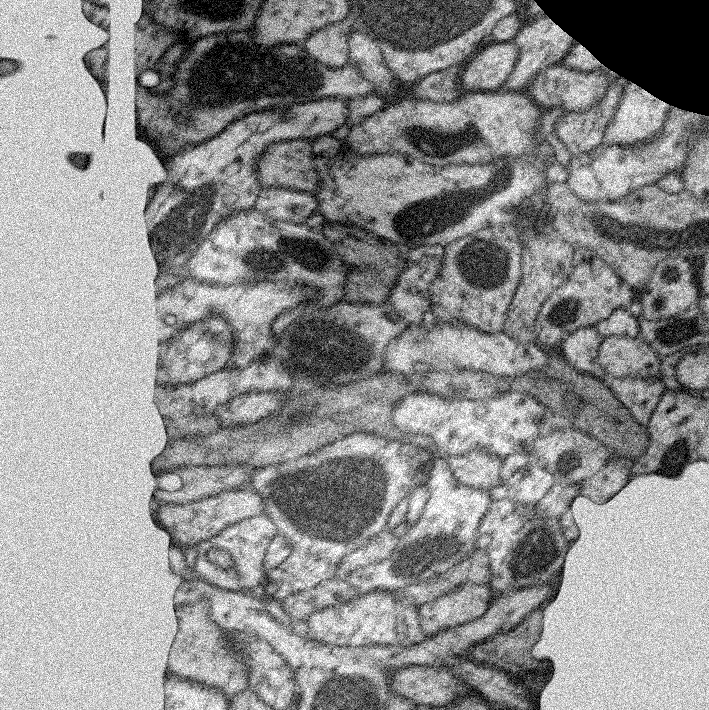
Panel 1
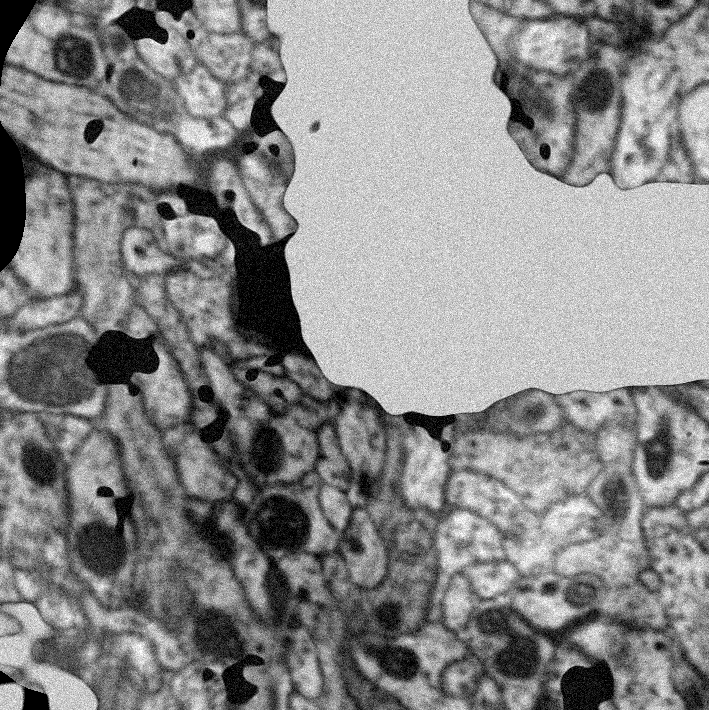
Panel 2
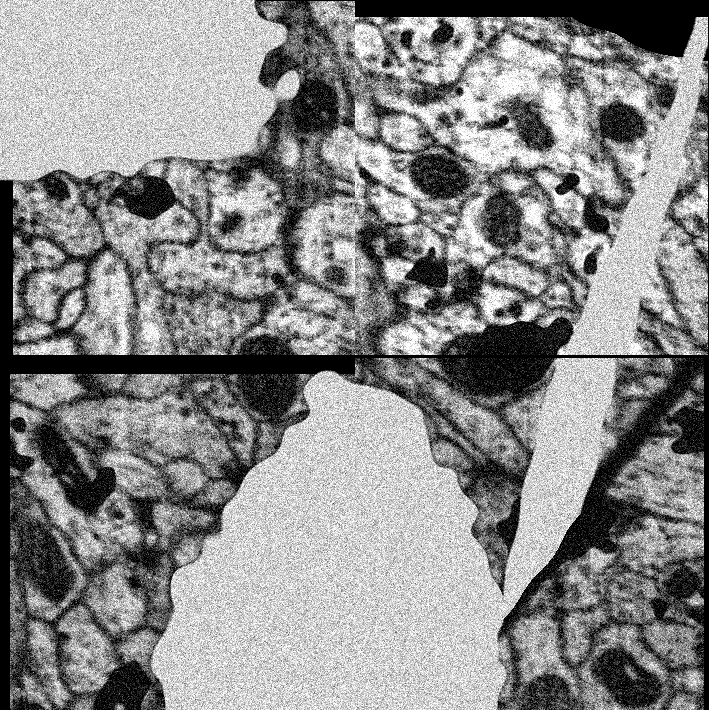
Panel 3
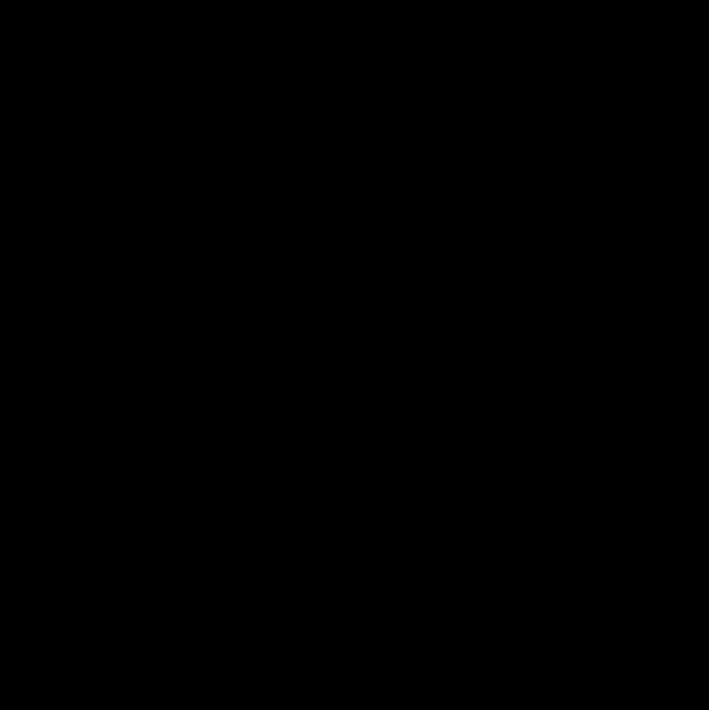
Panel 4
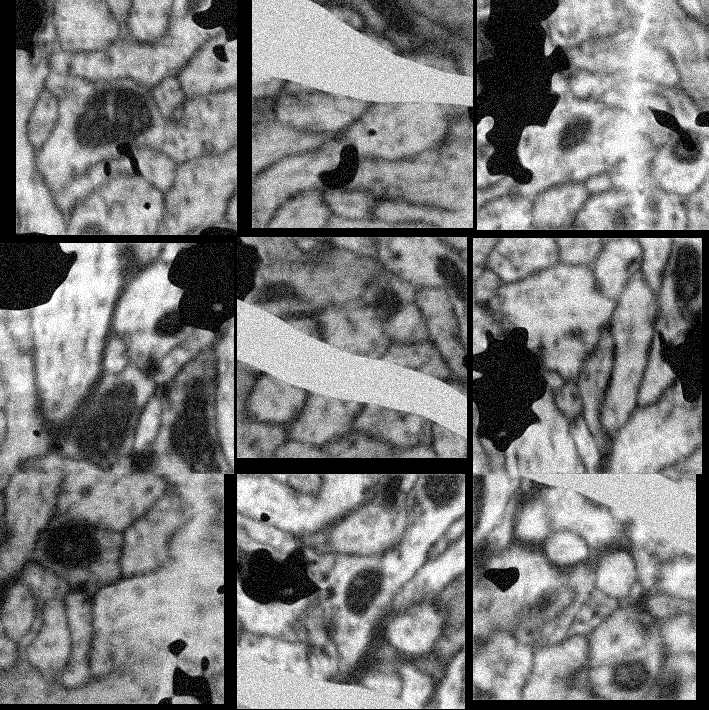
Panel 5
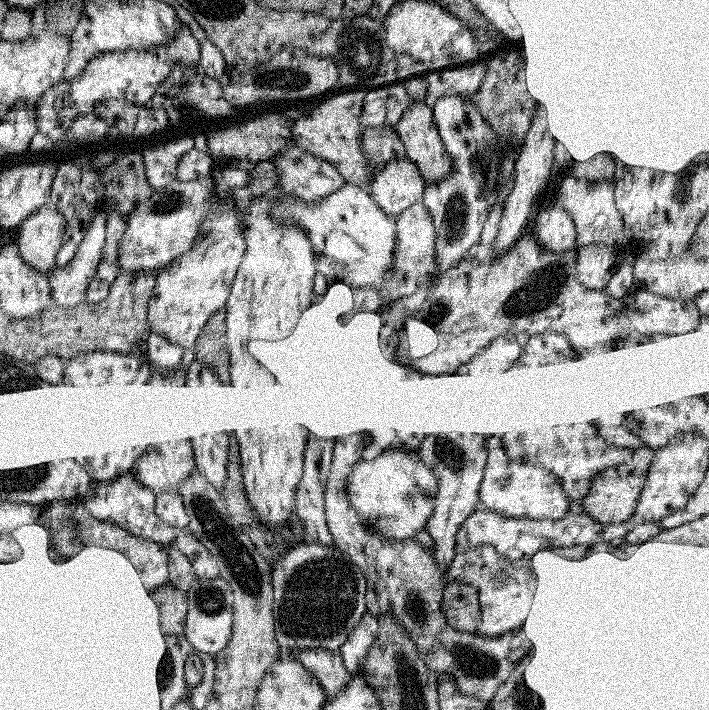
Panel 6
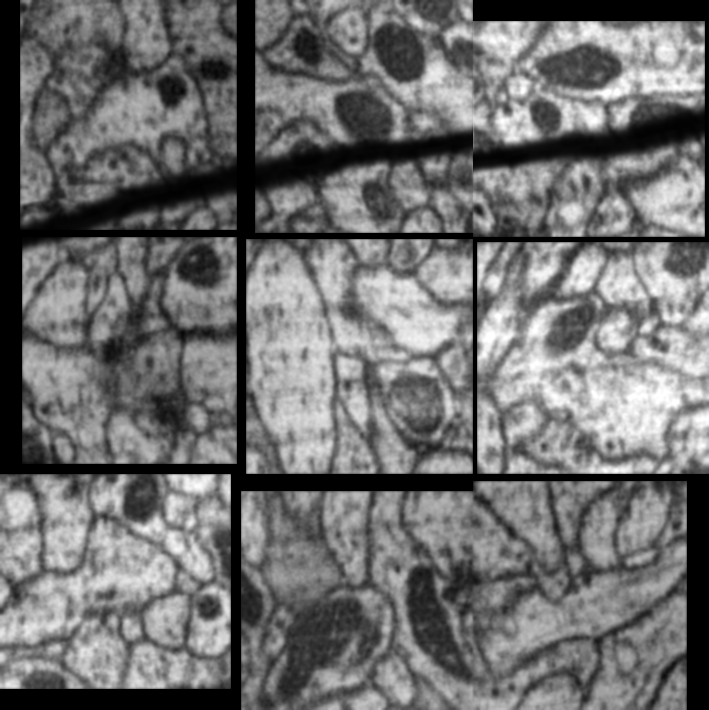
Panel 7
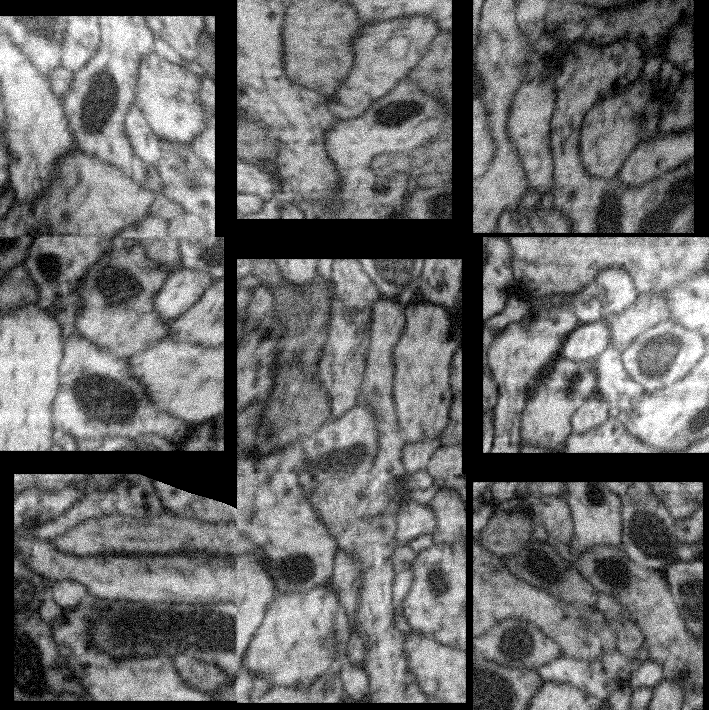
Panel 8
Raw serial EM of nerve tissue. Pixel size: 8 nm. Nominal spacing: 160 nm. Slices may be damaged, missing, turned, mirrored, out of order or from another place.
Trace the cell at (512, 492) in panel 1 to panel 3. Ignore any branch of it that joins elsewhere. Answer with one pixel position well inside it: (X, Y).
(394, 208)

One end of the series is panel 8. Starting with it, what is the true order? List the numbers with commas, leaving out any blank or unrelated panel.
8, 7, 6, 5, 3, 2, 1

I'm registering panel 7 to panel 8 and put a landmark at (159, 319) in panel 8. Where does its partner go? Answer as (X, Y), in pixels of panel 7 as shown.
(405, 253)

